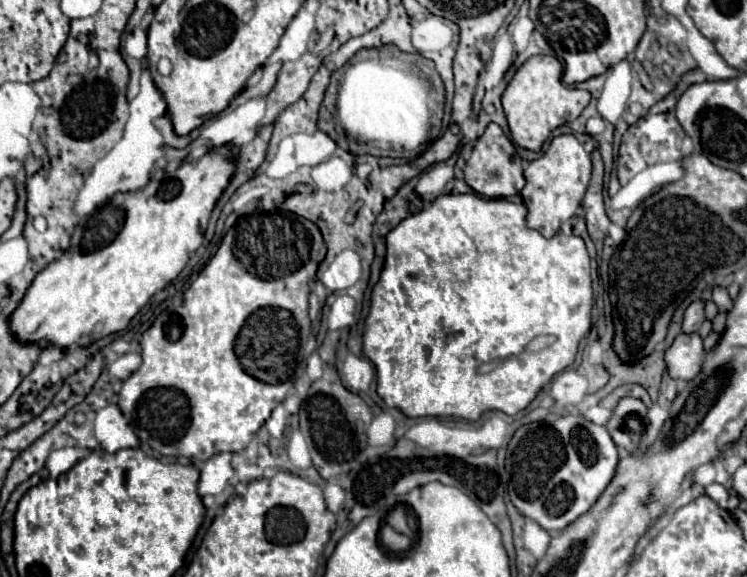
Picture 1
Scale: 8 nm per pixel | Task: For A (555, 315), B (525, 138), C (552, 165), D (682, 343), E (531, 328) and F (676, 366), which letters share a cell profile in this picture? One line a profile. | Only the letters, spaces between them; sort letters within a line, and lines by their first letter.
A E
B
C
D F

